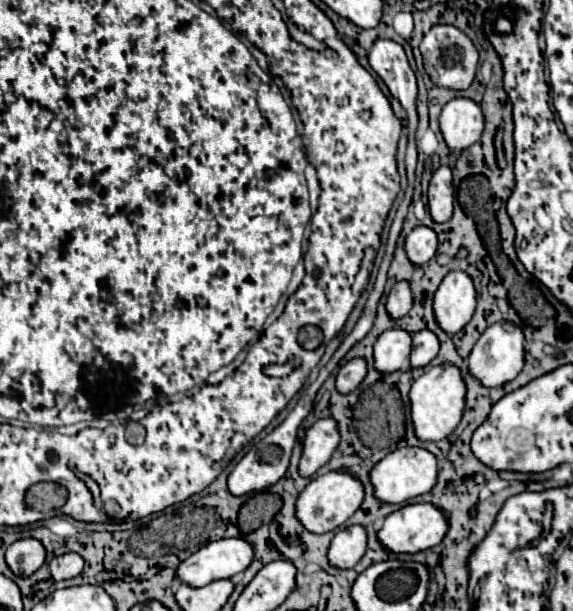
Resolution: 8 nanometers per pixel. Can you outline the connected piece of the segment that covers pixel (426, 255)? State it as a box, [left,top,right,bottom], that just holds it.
[405,227,437,265]

